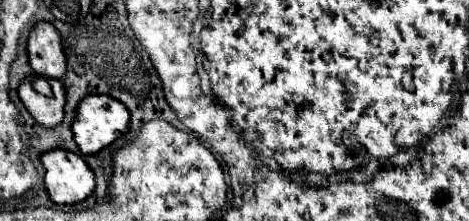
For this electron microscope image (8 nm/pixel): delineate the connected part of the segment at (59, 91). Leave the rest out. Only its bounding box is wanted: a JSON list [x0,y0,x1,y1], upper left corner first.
[19,80,65,128]

